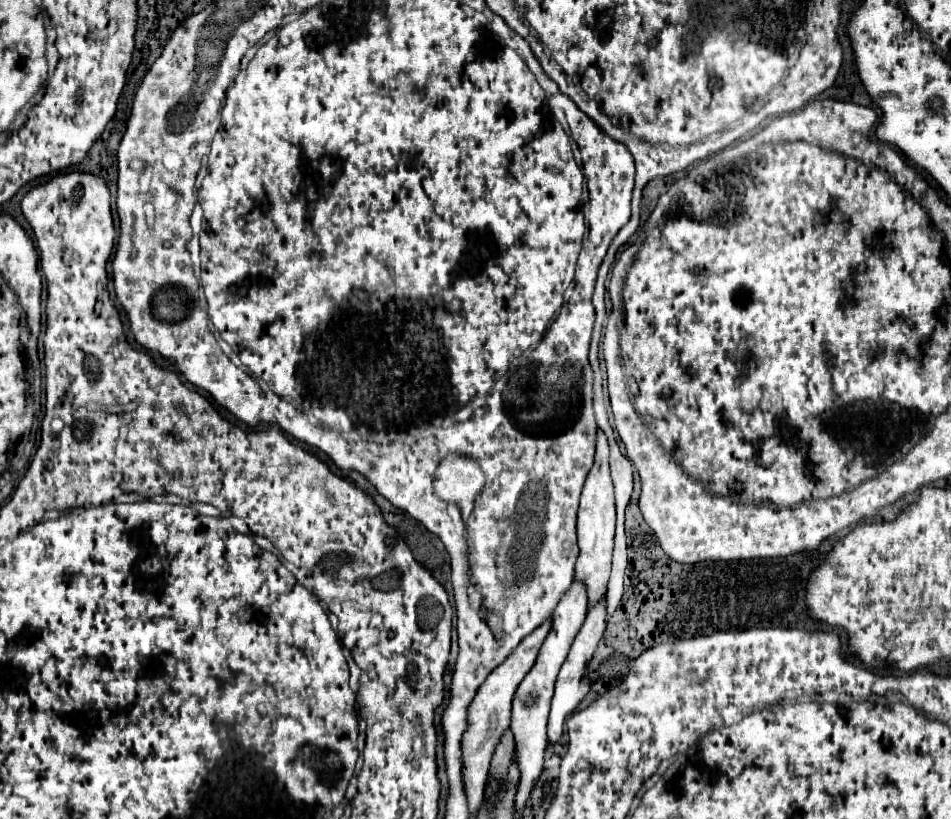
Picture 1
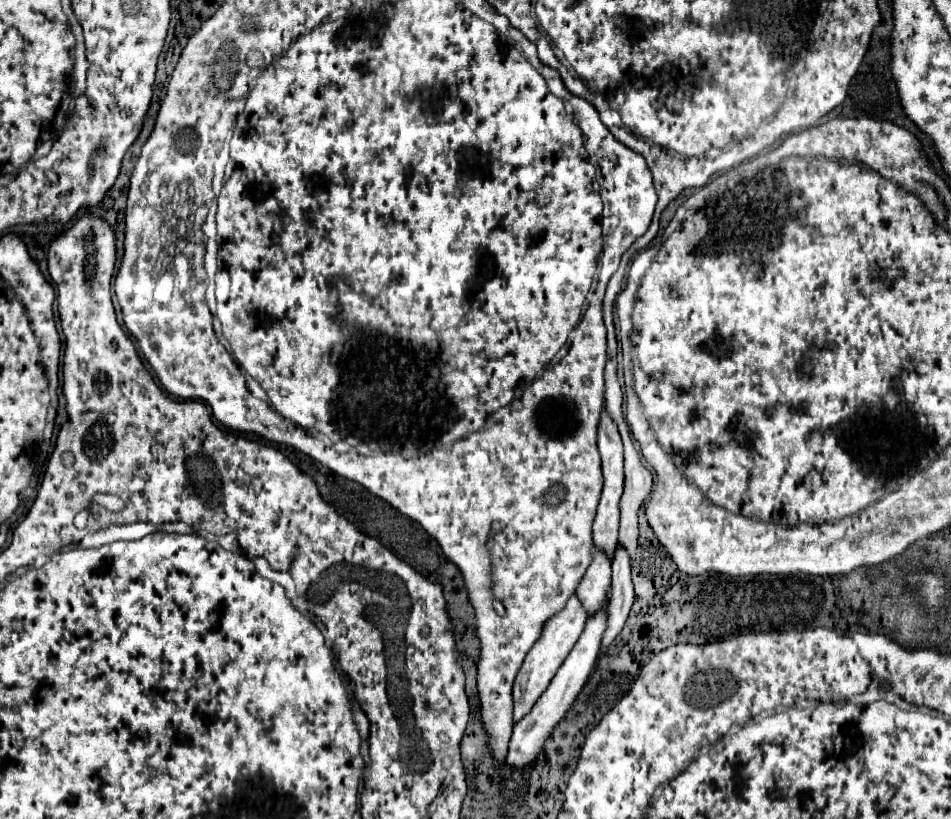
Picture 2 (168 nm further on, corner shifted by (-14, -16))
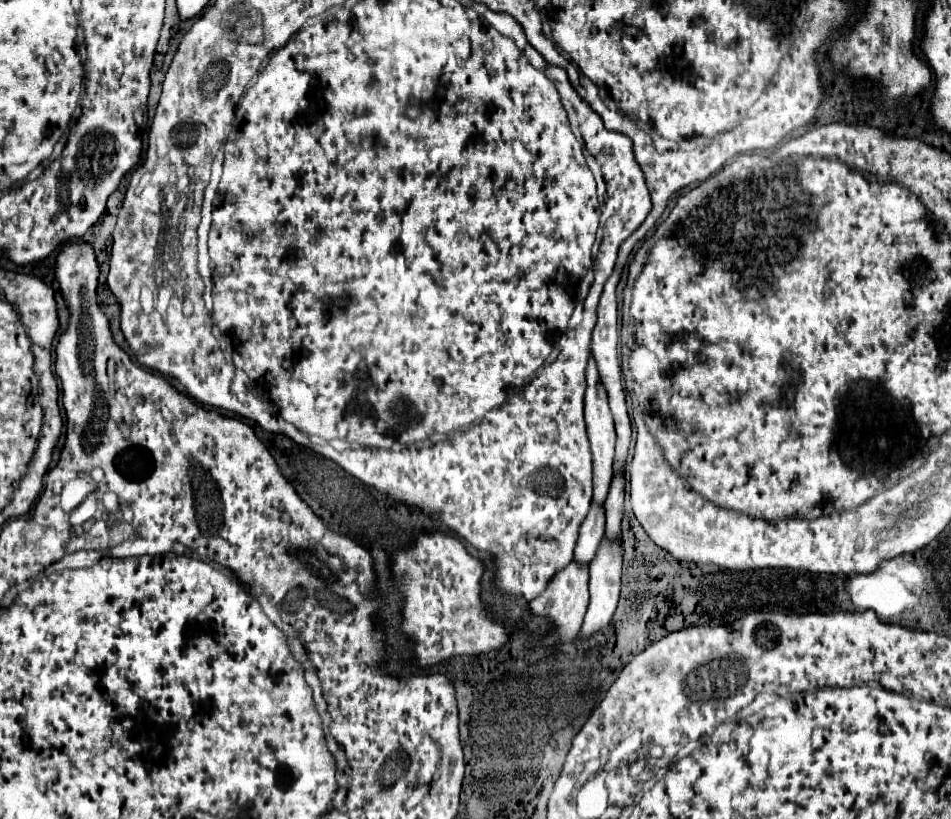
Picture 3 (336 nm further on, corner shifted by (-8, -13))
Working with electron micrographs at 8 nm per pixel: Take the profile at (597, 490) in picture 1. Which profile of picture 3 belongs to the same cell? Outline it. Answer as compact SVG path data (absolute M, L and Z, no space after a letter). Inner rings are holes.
M594 357L588 359L586 365L586 397L584 397L584 417L586 417L586 427L588 427L588 439L592 445L592 455L594 455L594 503L604 503L606 493L610 489L612 481L612 463L614 463L614 443L616 443L616 433L614 433L614 419L608 407L608 395L606 389L598 377L596 361Z

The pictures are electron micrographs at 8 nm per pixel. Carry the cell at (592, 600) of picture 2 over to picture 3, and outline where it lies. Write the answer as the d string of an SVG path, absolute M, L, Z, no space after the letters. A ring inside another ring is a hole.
M592 503L584 523L580 525L580 537L574 551L574 559L578 559L578 563L590 563L594 559L600 539L604 537L604 523L604 507Z

